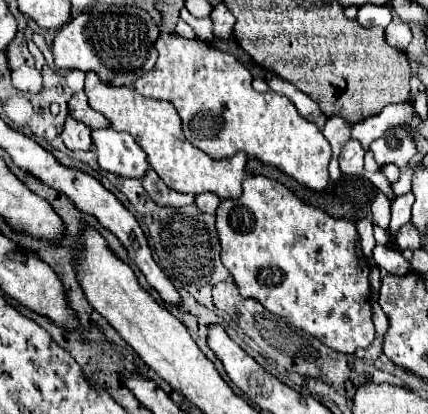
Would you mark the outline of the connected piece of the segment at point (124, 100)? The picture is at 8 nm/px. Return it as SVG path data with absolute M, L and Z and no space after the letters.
M87 72L85 78L85 94L93 110L101 112L115 130L129 132L135 142L147 152L151 168L159 174L159 178L173 190L199 196L203 192L213 192L221 200L239 198L243 194L241 182L245 176L247 154L237 152L233 158L215 160L195 148L189 140L185 140L181 130L181 118L177 110L165 100L147 100L133 86L111 86L99 80L95 72Z

